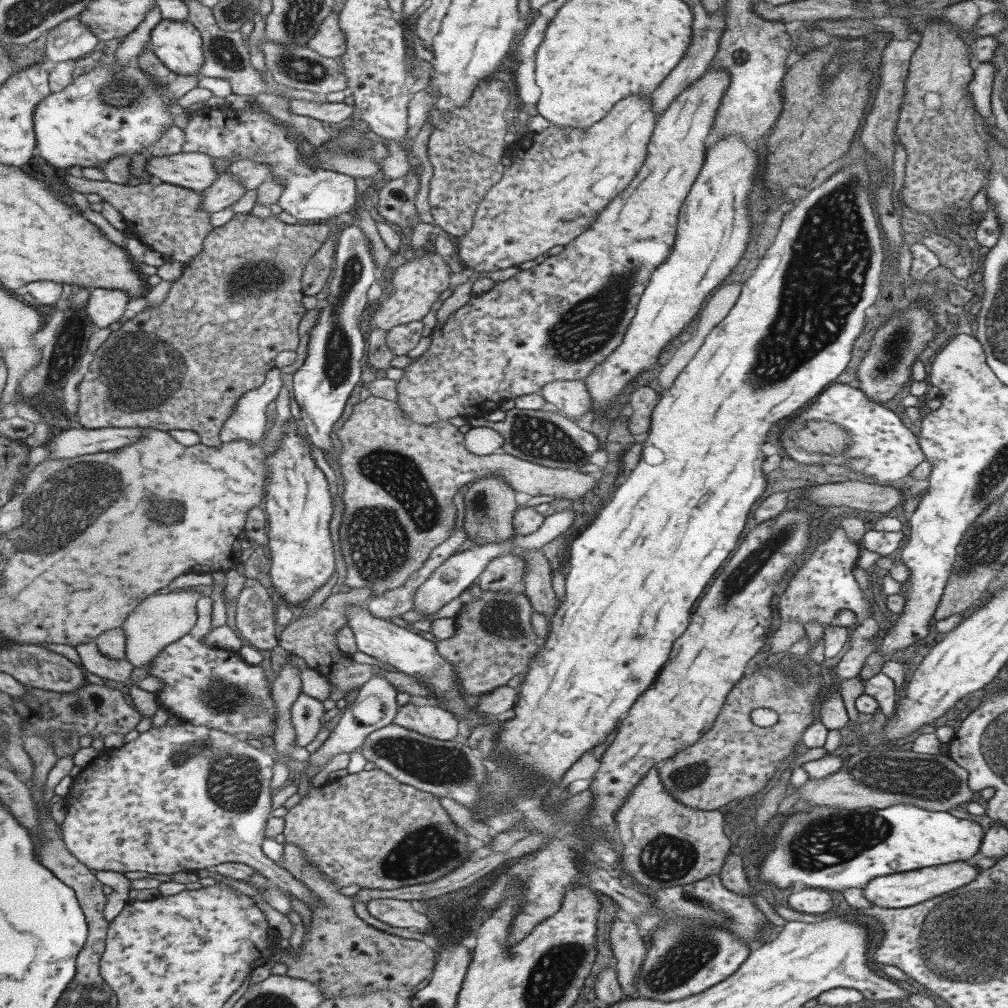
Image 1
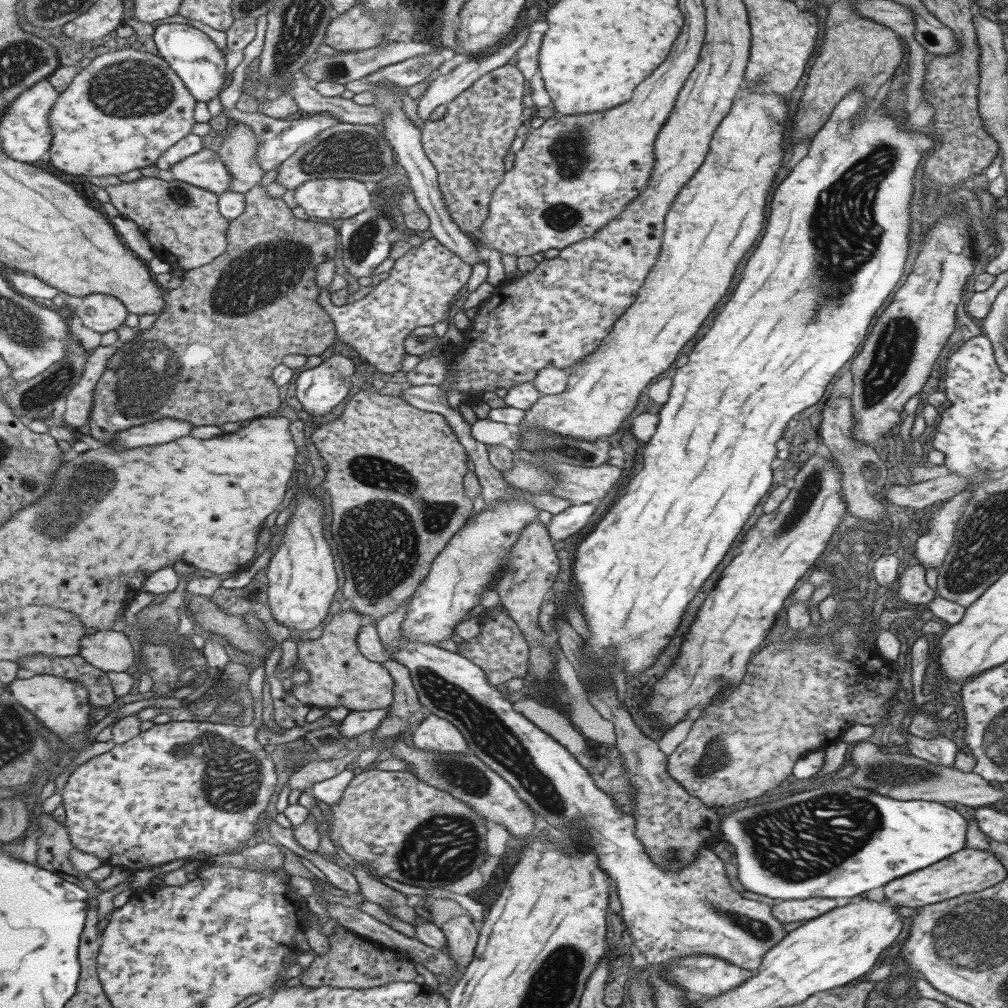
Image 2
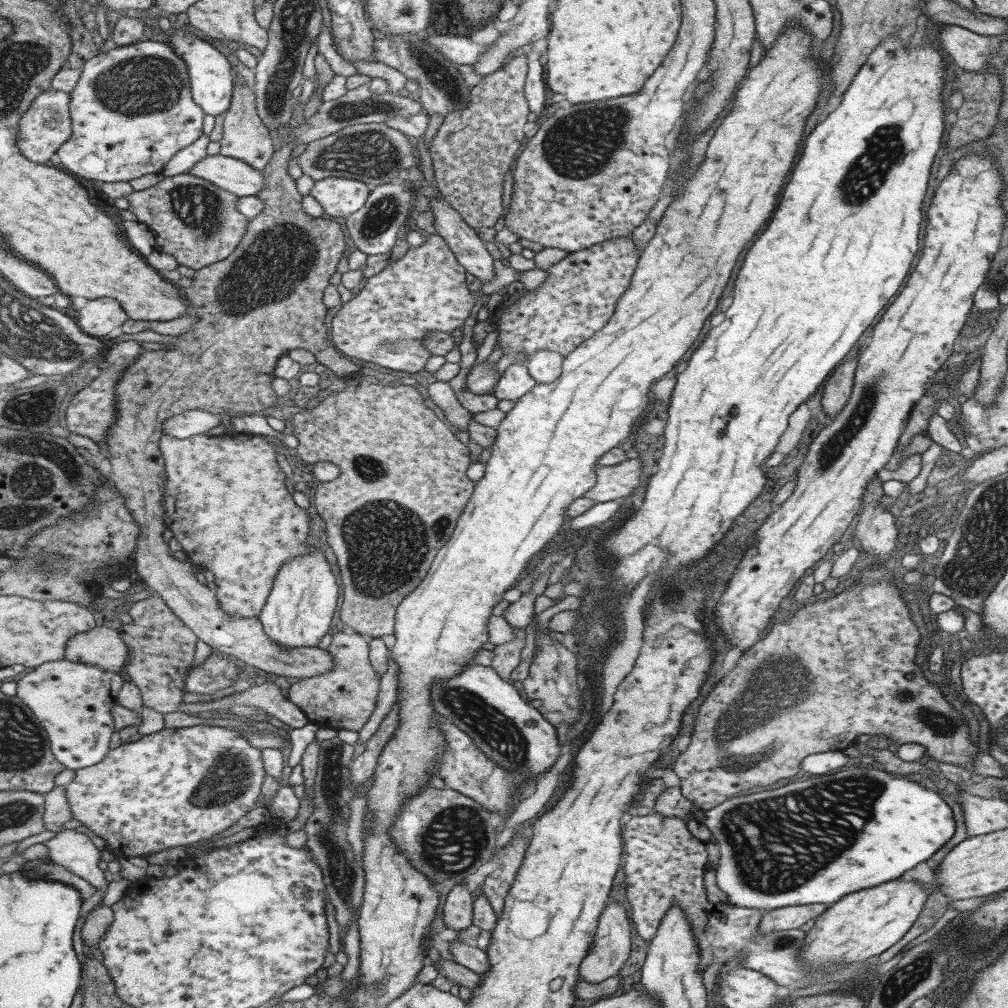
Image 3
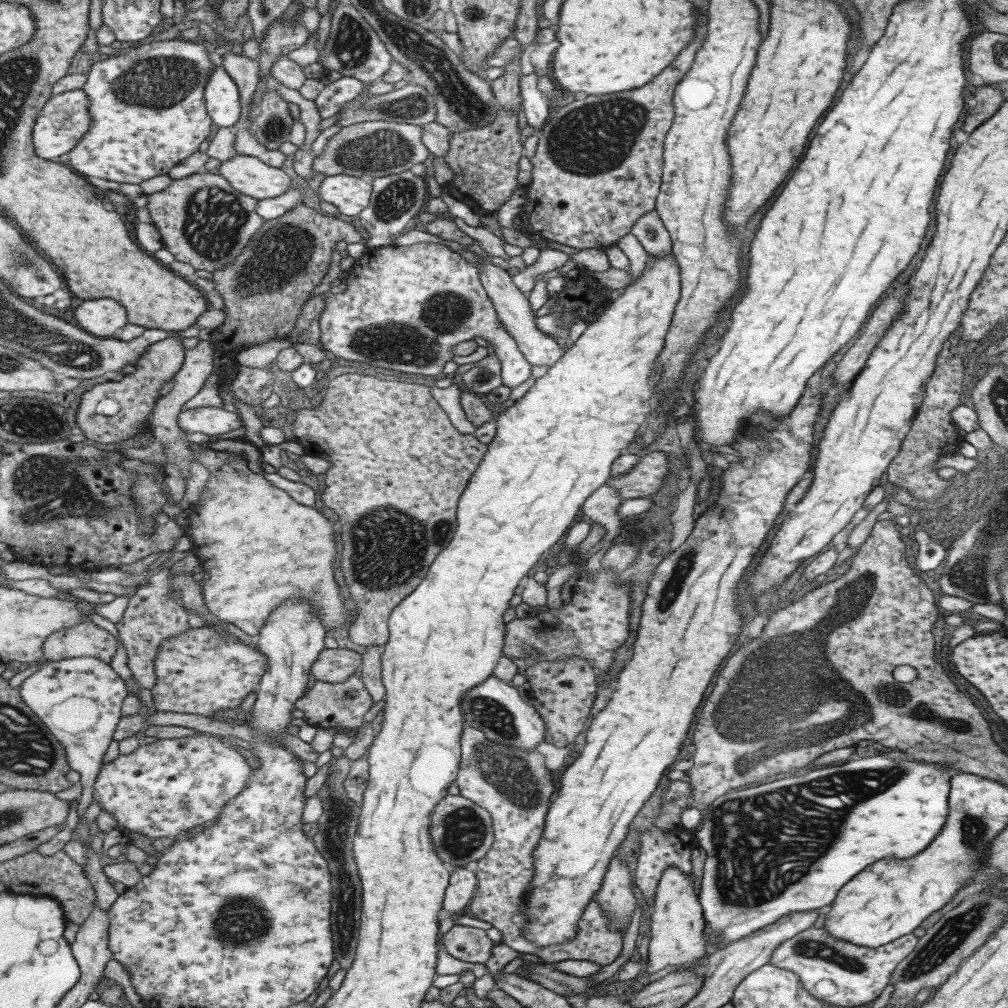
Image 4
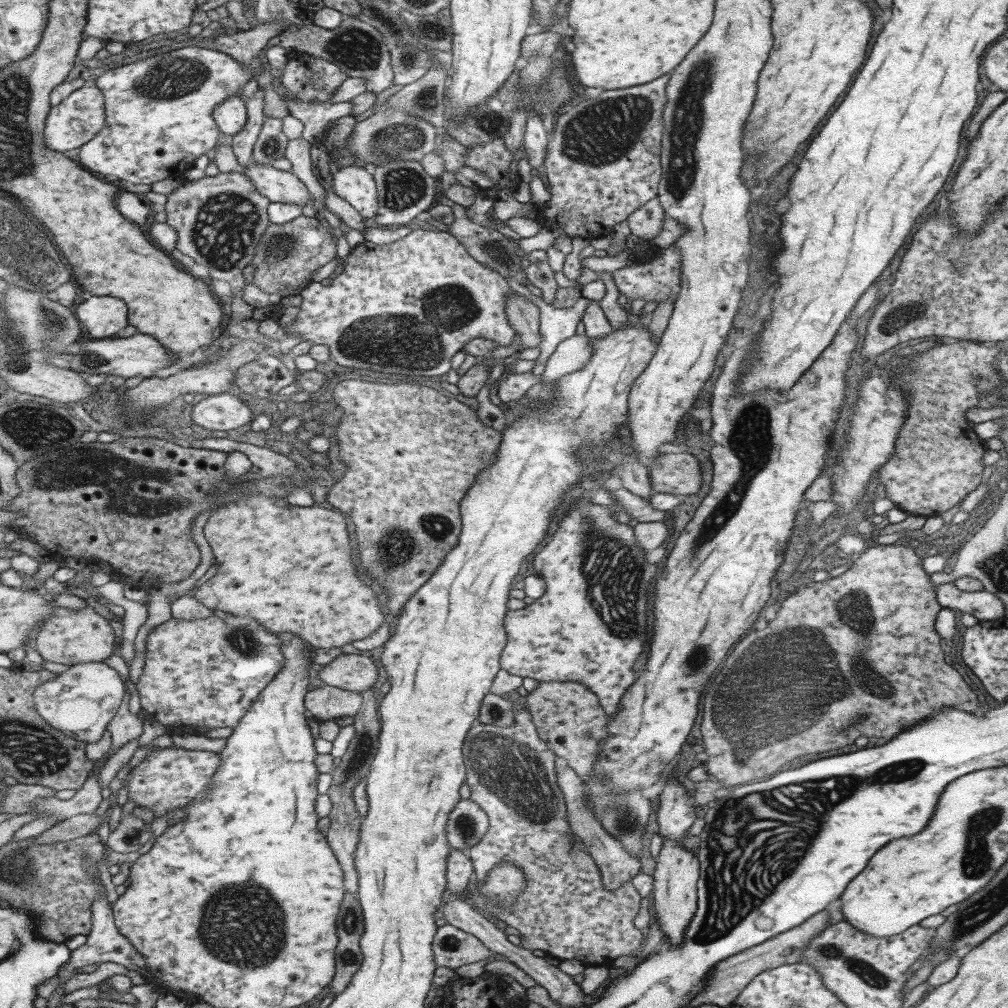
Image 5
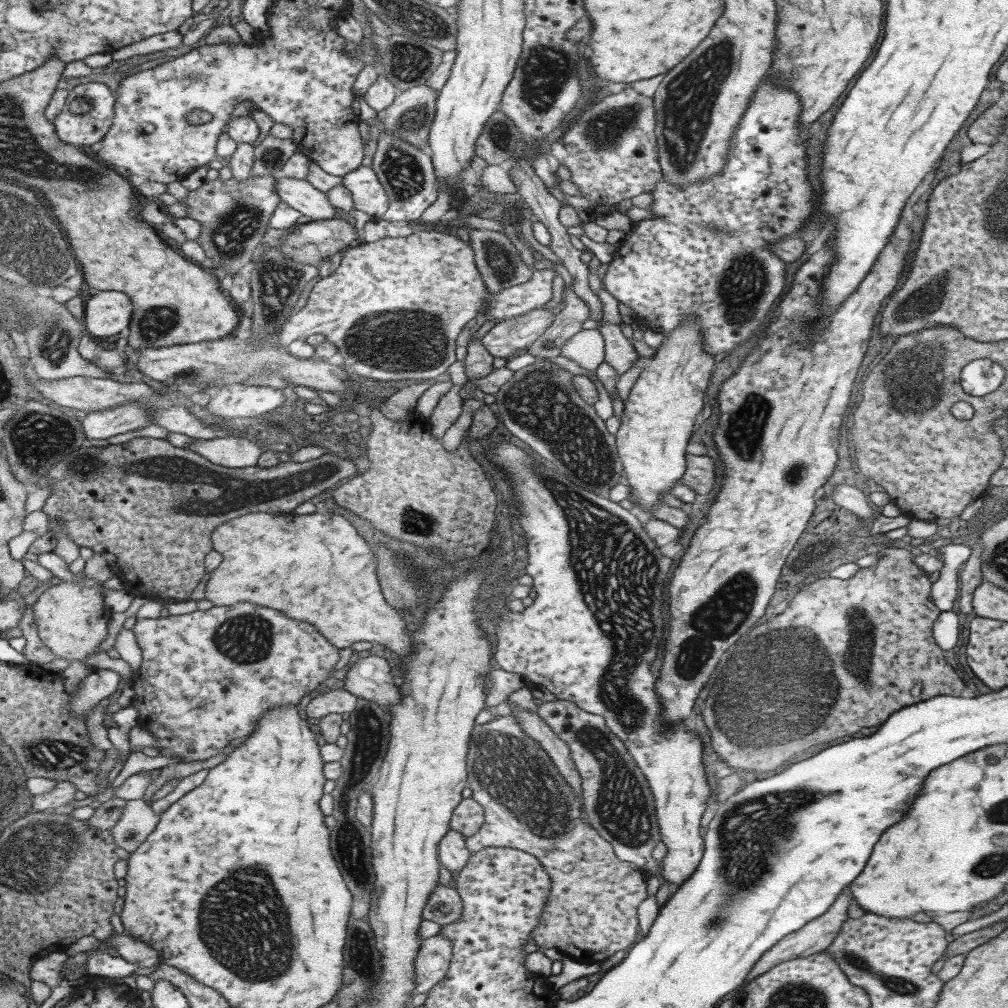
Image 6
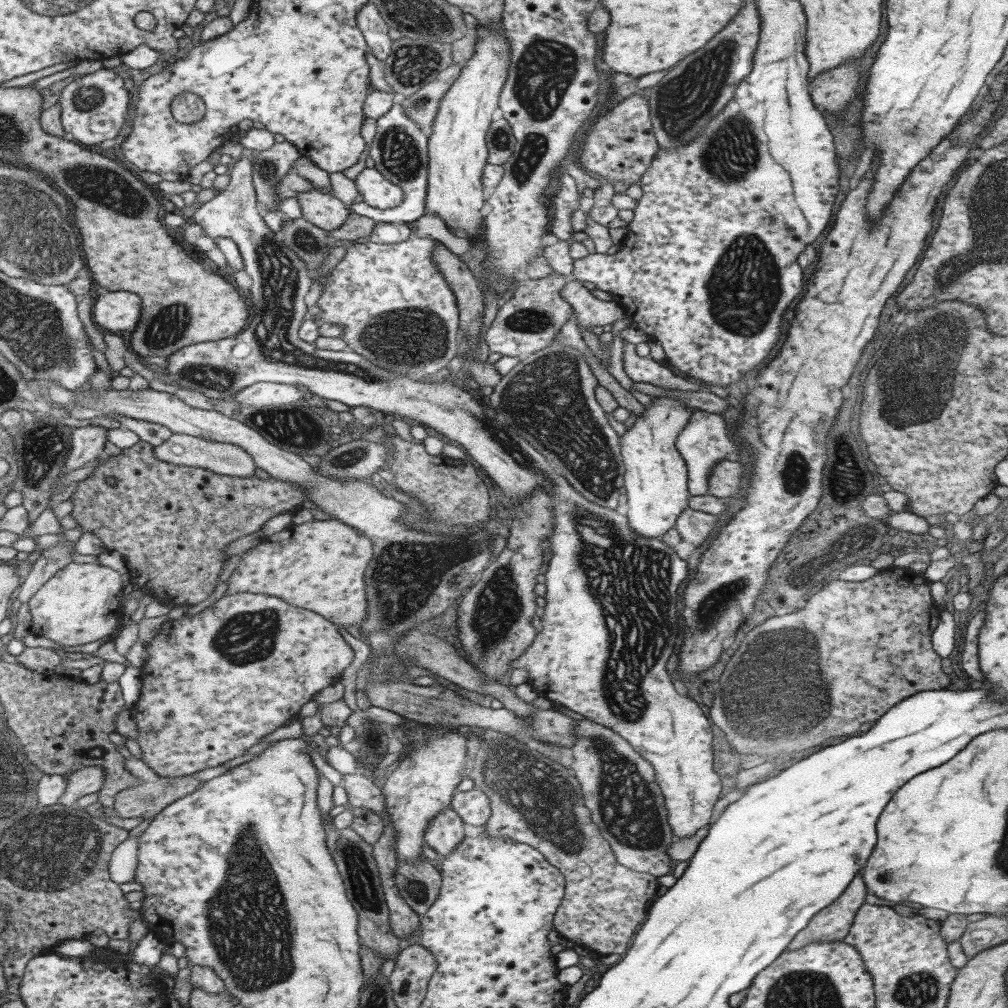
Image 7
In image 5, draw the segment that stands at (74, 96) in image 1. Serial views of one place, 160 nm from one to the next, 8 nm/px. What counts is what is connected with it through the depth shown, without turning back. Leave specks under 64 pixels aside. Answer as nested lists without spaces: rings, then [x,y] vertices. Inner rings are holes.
[[[186,43],[182,47],[170,50],[168,53],[159,53],[155,56],[150,56],[144,59],[139,59],[129,64],[121,65],[116,68],[105,68],[101,71],[94,73],[90,83],[93,84],[103,95],[103,111],[105,111],[105,124],[103,128],[99,129],[89,142],[85,142],[83,146],[79,148],[79,154],[76,154],[75,161],[95,176],[101,178],[105,176],[115,176],[118,180],[124,180],[124,182],[133,182],[139,184],[153,184],[158,180],[163,180],[167,177],[181,179],[181,174],[189,168],[189,166],[195,161],[200,155],[205,155],[211,150],[217,141],[217,134],[220,130],[213,121],[213,110],[217,108],[227,98],[227,96],[233,96],[233,94],[239,94],[244,84],[249,82],[253,78],[253,72],[251,68],[257,72],[260,64],[254,59],[254,62],[250,66],[244,66],[236,60],[233,60],[230,56],[223,54],[217,50],[206,49],[204,47],[195,47],[193,43]]]

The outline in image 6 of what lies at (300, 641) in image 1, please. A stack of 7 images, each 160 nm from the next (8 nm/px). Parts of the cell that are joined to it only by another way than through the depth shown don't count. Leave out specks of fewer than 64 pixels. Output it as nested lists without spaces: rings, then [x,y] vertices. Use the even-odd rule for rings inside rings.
[[[343,688],[329,690],[329,692],[319,694],[309,700],[304,712],[307,717],[319,720],[322,716],[327,716],[328,714],[350,713],[356,706],[356,701],[357,698]]]

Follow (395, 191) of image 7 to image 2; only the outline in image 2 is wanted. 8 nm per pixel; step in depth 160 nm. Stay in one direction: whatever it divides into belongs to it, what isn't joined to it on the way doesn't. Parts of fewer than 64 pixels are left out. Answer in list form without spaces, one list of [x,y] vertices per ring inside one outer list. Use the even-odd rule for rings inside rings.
[[[350,178],[313,179],[294,188],[294,201],[307,217],[321,220],[347,219],[371,206],[371,196],[361,181]]]

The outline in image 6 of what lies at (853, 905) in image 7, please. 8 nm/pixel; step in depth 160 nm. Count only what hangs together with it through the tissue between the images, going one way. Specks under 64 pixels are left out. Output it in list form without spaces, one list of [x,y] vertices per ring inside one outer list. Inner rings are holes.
[[[841,894],[831,906],[823,913],[821,916],[806,922],[799,930],[791,932],[779,939],[770,949],[767,949],[765,953],[759,957],[755,964],[753,964],[752,969],[745,975],[743,979],[743,986],[745,983],[753,980],[756,976],[767,972],[770,968],[777,966],[781,962],[791,960],[793,958],[803,958],[804,956],[809,956],[810,954],[815,954],[817,952],[822,952],[831,944],[832,938],[837,934],[840,924],[847,919],[847,906],[851,902],[850,896],[845,896]]]

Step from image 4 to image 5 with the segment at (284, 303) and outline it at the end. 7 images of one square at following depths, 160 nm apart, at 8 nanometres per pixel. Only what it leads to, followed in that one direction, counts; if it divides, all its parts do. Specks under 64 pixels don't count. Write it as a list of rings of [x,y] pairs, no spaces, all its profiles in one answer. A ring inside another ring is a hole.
[[[300,215],[287,224],[269,223],[249,261],[249,265],[253,266],[252,283],[267,294],[277,293],[281,283],[288,283],[290,288],[298,288],[300,292],[309,283],[305,279],[311,278],[315,270],[319,270],[320,266],[333,260],[335,256],[335,243],[316,218]]]

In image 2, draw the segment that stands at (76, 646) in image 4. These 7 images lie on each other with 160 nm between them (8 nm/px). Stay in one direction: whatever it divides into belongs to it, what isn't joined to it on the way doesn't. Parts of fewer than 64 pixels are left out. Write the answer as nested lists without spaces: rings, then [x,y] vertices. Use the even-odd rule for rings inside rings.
[[[96,631],[79,640],[78,654],[103,672],[131,671],[137,663],[137,651],[126,632]]]

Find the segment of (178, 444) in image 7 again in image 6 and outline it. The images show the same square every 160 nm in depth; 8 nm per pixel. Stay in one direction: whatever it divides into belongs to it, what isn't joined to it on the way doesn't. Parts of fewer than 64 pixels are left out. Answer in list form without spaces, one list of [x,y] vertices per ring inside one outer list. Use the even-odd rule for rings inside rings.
[[[223,437],[211,440],[191,439],[184,449],[195,451],[213,465],[225,469],[240,469],[256,466],[262,448],[243,437]]]

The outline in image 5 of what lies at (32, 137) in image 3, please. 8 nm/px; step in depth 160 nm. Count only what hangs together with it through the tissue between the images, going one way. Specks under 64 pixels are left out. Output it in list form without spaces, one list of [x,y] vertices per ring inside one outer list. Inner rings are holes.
[[[85,83],[82,87],[73,90],[65,100],[61,100],[57,106],[50,108],[49,116],[45,124],[45,140],[47,149],[51,151],[65,152],[81,147],[89,142],[91,137],[105,124],[105,111],[103,111],[103,95],[92,83]]]

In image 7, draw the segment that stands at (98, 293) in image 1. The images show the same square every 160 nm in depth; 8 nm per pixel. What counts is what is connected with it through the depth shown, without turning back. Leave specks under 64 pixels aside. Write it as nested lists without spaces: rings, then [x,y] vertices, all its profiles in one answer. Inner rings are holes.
[[[107,292],[90,307],[90,319],[99,330],[128,333],[139,322],[139,296],[129,292]]]

